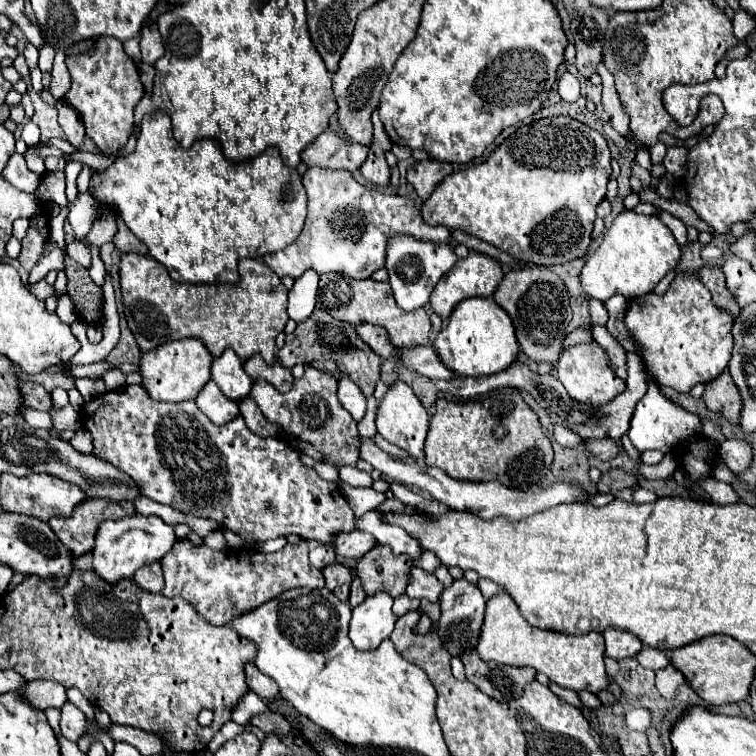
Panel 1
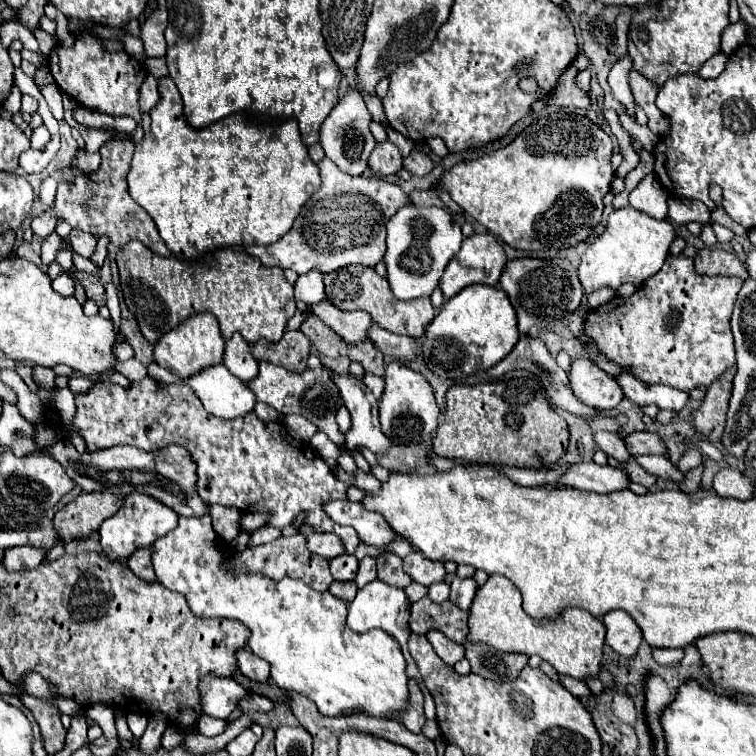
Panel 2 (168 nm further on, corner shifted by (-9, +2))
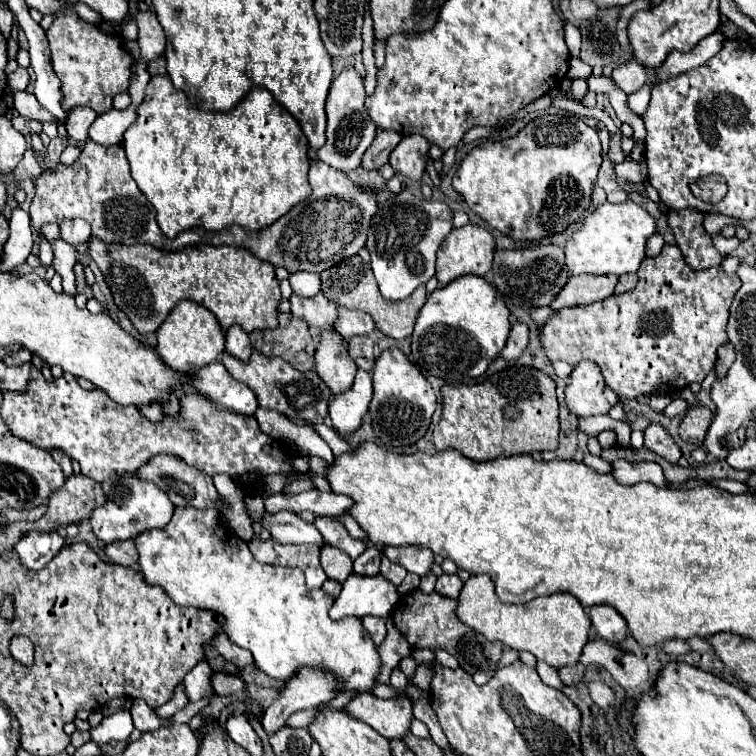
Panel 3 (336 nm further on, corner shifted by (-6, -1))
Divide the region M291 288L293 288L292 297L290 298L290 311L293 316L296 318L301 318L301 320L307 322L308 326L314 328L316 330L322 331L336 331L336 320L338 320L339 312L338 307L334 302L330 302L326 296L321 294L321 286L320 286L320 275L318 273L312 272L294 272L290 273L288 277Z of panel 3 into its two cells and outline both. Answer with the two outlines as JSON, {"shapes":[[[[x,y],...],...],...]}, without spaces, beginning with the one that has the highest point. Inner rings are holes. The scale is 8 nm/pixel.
{"shapes":[[[[294,272],[288,277],[294,295],[313,298],[321,294],[320,275],[312,272]]],[[[320,294],[309,299],[292,295],[290,307],[293,316],[307,322],[311,328],[320,332],[336,331],[336,320],[339,317],[338,307],[326,296]]]]}

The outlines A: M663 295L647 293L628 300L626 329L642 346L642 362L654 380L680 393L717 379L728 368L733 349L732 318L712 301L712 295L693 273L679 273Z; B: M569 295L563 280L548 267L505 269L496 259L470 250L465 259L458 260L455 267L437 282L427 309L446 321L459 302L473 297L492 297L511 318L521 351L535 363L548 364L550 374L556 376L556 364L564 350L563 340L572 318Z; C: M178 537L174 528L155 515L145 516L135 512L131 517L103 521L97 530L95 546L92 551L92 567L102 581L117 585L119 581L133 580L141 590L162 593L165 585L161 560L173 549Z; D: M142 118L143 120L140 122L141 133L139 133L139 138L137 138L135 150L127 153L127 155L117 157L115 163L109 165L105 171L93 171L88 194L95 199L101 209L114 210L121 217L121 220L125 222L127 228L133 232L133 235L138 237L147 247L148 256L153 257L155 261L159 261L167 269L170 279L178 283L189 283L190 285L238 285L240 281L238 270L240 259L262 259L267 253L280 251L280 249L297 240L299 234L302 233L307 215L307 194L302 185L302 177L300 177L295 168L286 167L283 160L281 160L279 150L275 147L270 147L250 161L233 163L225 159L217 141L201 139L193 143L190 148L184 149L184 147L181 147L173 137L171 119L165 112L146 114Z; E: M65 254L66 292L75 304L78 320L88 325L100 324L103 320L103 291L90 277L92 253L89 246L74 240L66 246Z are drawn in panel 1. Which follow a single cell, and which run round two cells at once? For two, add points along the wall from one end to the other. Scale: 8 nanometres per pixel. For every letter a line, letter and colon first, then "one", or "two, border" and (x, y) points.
A: one
B: two, border (505, 269), (505, 274), (496, 286), (492, 296)
C: two, border (159, 562), (142, 565), (133, 574), (132, 579)
D: one
E: two, border (66, 256), (70, 256), (88, 270)

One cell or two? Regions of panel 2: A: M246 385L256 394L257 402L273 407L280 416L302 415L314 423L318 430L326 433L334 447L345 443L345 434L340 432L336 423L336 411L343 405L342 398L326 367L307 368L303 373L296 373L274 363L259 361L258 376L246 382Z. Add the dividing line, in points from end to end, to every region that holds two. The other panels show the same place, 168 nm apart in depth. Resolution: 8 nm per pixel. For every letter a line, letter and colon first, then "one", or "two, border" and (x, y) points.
A: one

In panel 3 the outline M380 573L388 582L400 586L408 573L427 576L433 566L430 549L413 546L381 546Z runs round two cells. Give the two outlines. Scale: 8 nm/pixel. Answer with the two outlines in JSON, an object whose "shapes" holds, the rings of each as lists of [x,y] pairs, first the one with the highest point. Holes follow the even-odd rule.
{"shapes":[[[[381,546],[382,555],[389,557],[391,562],[403,566],[407,573],[427,576],[433,566],[434,555],[430,549],[413,546]]],[[[382,555],[380,561],[380,573],[383,578],[386,578],[388,582],[394,584],[396,587],[400,586],[408,576],[407,570],[403,569],[403,566],[395,564],[389,560],[389,557]]]]}

